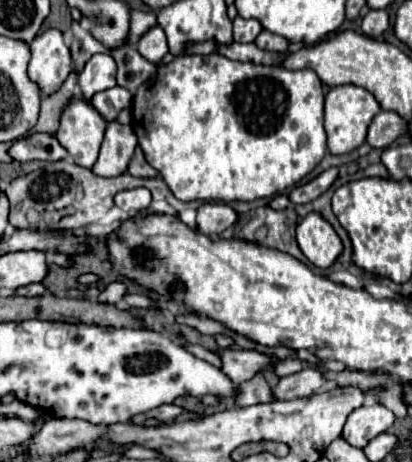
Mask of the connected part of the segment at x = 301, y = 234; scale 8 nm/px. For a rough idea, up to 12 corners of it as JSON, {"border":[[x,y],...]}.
{"border":[[318,212],[296,228],[304,256],[328,268],[342,252],[338,234]]}

